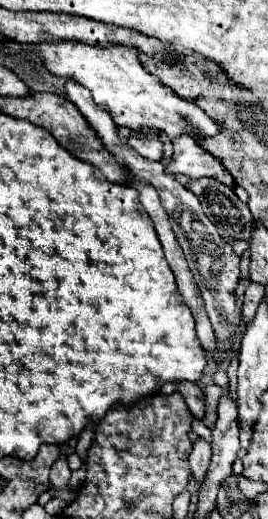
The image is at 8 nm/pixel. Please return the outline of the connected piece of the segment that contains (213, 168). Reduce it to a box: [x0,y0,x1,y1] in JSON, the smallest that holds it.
[167,136,249,202]

